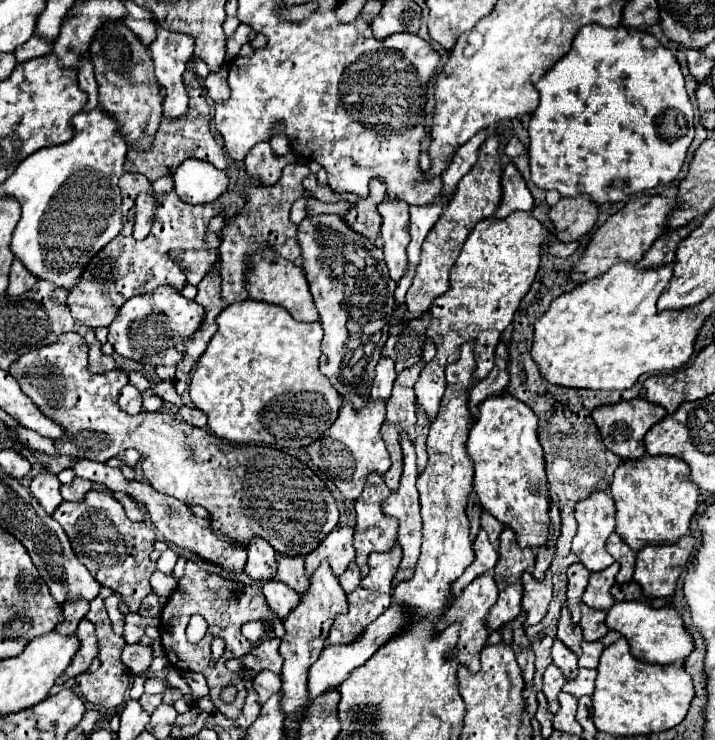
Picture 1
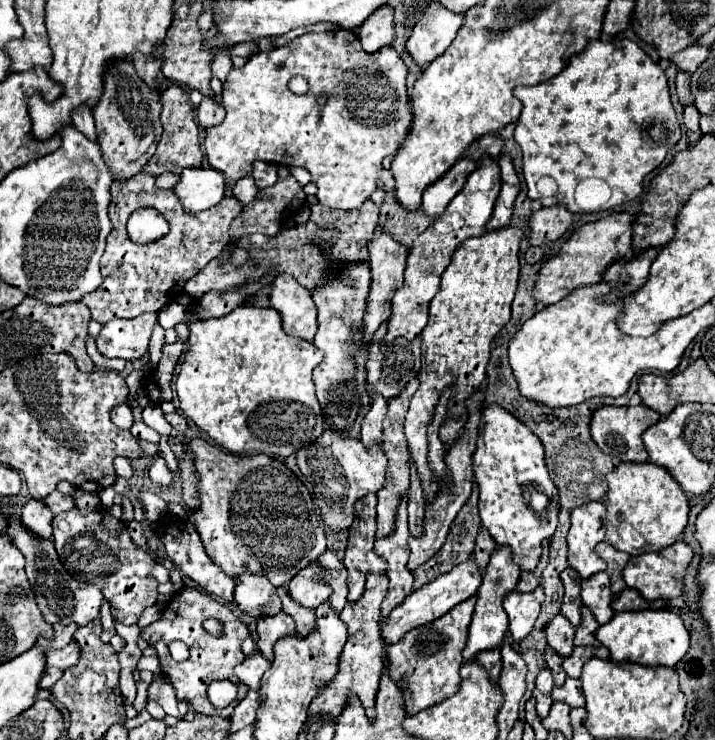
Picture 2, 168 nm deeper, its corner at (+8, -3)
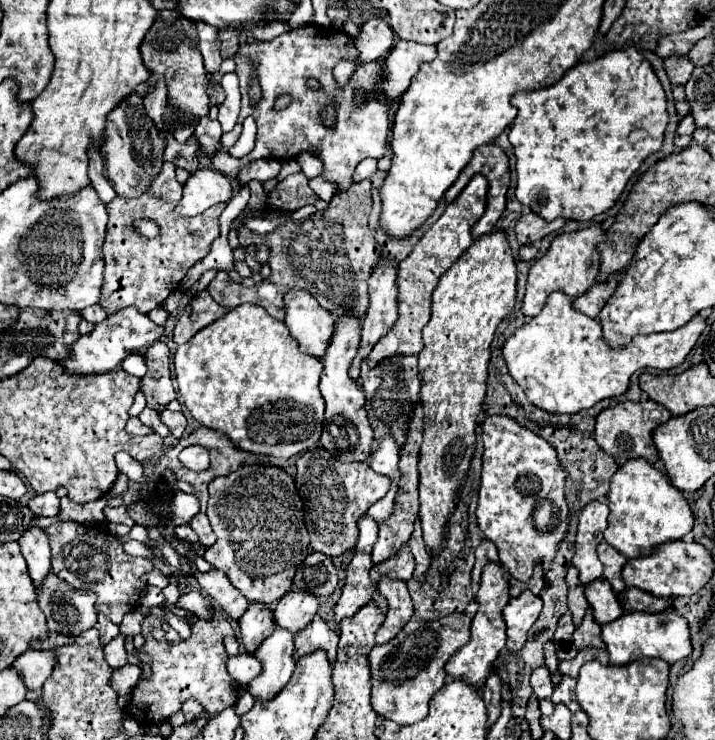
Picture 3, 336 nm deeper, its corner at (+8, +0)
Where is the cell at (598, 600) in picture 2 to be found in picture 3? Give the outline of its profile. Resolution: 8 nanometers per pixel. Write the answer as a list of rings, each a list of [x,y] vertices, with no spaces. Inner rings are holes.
[[[600,577],[600,579],[594,579],[594,583],[588,583],[584,587],[584,595],[588,599],[588,603],[592,605],[594,609],[594,619],[600,623],[600,625],[606,625],[614,619],[618,619],[624,611],[620,607],[620,603],[616,601],[614,593],[612,593],[612,587],[610,583]]]

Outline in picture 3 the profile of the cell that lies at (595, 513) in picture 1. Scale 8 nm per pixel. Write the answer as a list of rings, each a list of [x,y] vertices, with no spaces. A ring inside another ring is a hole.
[[[592,501],[580,513],[578,533],[576,533],[576,553],[572,557],[572,565],[580,571],[580,581],[588,585],[590,581],[602,577],[604,567],[596,555],[596,547],[604,541],[602,533],[608,523],[608,505],[604,501]]]

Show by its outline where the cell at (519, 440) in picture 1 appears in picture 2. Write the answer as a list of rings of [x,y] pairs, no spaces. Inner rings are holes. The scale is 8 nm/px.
[[[492,404],[482,412],[482,432],[478,436],[478,446],[474,452],[474,478],[480,490],[482,526],[490,532],[490,536],[498,546],[512,548],[512,560],[520,566],[520,570],[532,572],[540,560],[542,542],[550,540],[558,526],[558,510],[560,510],[558,488],[550,480],[546,462],[544,462],[544,446],[538,440],[538,436],[534,436],[530,428],[518,422],[502,406]]]

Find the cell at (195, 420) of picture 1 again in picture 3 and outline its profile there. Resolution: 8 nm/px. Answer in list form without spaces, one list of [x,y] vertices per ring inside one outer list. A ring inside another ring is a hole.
[[[164,409],[162,413],[160,413],[160,419],[162,419],[162,423],[164,425],[168,425],[168,429],[170,429],[170,433],[174,435],[174,437],[182,437],[182,433],[184,433],[184,429],[186,429],[186,417],[184,417],[184,413],[180,411],[180,413],[172,413],[172,411],[168,411],[168,409]]]

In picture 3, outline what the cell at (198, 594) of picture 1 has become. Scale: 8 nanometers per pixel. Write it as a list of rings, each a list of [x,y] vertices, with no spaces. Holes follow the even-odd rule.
[[[210,609],[210,613],[210,619],[198,619],[190,625],[192,635],[188,639],[182,639],[172,627],[164,627],[166,635],[162,641],[146,641],[144,651],[152,657],[152,677],[150,681],[138,681],[132,691],[132,701],[126,707],[128,715],[138,721],[160,723],[180,711],[182,703],[188,699],[198,701],[208,715],[218,715],[226,707],[236,705],[238,691],[234,679],[226,671],[228,653],[222,643],[226,635],[236,637],[236,631],[224,613],[218,609]]]

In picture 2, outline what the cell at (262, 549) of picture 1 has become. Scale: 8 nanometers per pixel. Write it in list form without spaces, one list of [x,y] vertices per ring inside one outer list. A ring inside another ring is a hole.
[[[242,574],[236,584],[234,596],[238,608],[254,620],[264,616],[276,616],[282,610],[280,596],[270,580],[266,580],[266,576]]]

